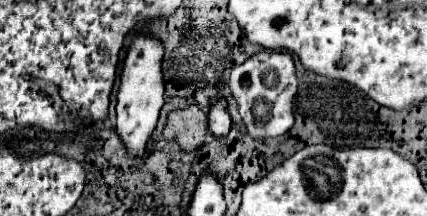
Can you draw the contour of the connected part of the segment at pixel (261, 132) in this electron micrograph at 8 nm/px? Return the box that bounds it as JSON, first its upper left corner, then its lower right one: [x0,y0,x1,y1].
[230,52,298,140]

